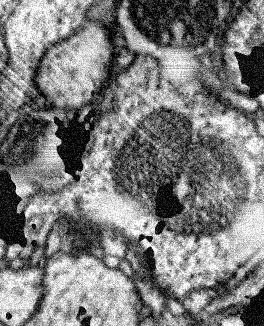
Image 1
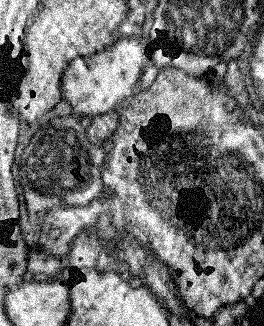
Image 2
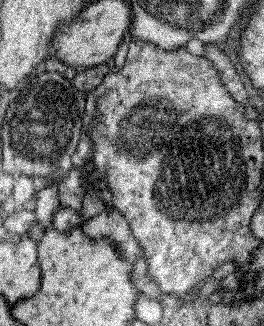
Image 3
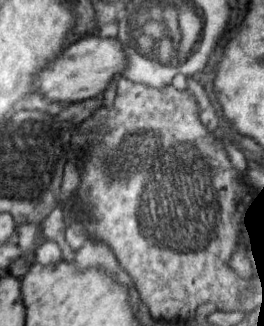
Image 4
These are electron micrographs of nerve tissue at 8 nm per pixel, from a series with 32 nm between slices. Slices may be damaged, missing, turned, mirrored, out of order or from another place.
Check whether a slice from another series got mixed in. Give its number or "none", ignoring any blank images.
none

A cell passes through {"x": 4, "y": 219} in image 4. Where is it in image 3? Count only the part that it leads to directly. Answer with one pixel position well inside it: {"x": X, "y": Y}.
{"x": 22, "y": 192}

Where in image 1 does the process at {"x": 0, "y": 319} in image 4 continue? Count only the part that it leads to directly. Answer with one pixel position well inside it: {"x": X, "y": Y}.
{"x": 12, "y": 297}

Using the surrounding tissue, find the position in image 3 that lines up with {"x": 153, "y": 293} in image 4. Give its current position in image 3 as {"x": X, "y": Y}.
{"x": 163, "y": 267}

